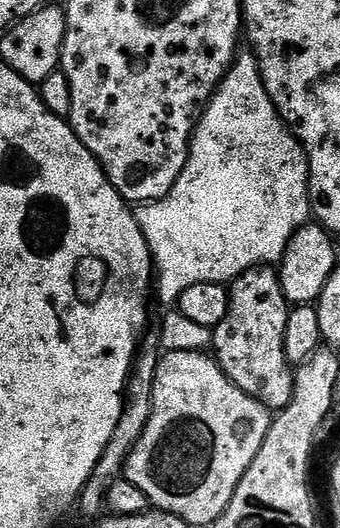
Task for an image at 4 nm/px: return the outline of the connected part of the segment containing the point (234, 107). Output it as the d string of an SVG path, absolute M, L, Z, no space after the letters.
M252 53L238 54L234 59L229 72L225 74L225 79L217 87L213 94L213 100L205 107L205 111L199 117L199 122L193 129L193 137L189 140L189 159L185 162L183 173L179 181L162 199L155 199L152 203L138 206L135 211L137 223L141 227L143 237L149 246L149 252L153 255L153 265L155 268L156 283L155 295L165 303L180 304L181 294L191 285L203 285L204 283L219 283L222 285L232 284L243 273L247 273L252 267L262 265L280 264L281 258L285 256L287 245L291 237L300 227L306 226L311 219L311 200L309 197L309 158L305 155L305 148L296 135L285 125L285 120L281 118L281 112L271 101L267 89L263 85L261 69L257 66L257 59Z

